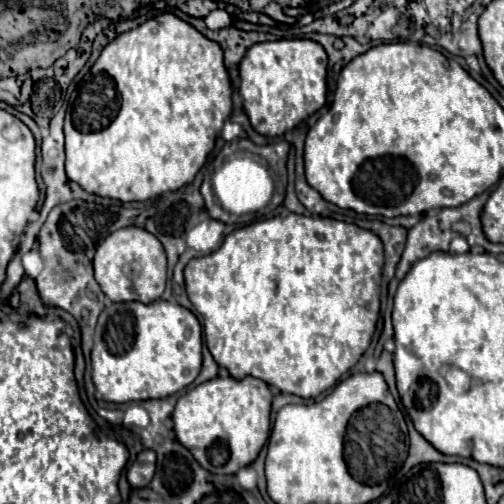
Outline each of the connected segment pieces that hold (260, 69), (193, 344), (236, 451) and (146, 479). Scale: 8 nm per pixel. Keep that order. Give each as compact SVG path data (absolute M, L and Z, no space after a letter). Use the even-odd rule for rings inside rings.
M276 40L254 44L240 62L240 96L252 128L264 136L282 136L326 104L328 56L314 40Z
M120 302L110 304L102 310L96 332L94 332L94 348L92 348L92 380L96 390L102 394L106 402L138 402L152 398L166 398L186 388L196 380L202 366L202 326L198 318L172 302Z
M212 378L178 398L172 414L176 440L192 452L204 470L236 474L256 460L270 436L270 404L272 392L258 378Z
M144 450L138 454L136 462L128 468L128 482L132 488L144 488L150 484L156 470L156 454L152 450Z

